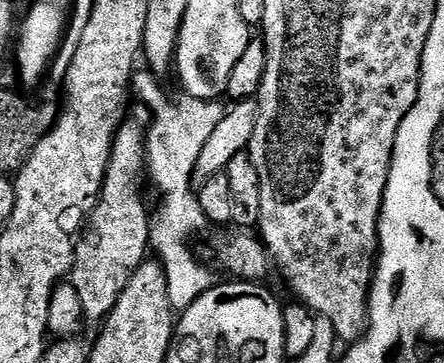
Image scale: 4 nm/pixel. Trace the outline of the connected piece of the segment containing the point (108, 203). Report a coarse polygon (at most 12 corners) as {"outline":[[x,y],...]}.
{"outline":[[148,114],[118,129],[69,281],[101,324],[148,258]]}

